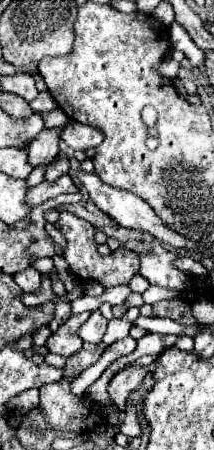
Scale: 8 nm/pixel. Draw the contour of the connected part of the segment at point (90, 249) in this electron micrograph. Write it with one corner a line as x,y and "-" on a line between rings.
61,213
59,221
55,223
55,227
61,231
61,235
67,239
67,247
63,251
65,261
71,265
71,271
79,277
79,279
95,279
99,281
103,287
113,287
113,285
125,285
129,283
129,279
133,275
139,273
139,257
135,251
129,251
125,247
119,247
117,251
113,251
111,255
101,255
97,251
95,239
93,239
93,227
91,223
71,215
71,213

